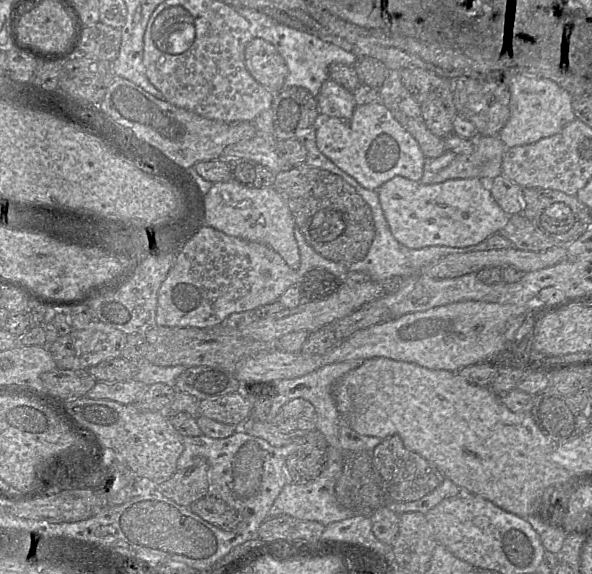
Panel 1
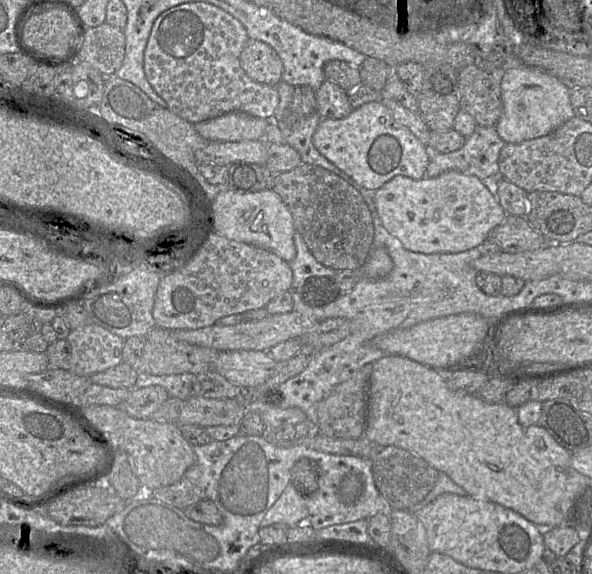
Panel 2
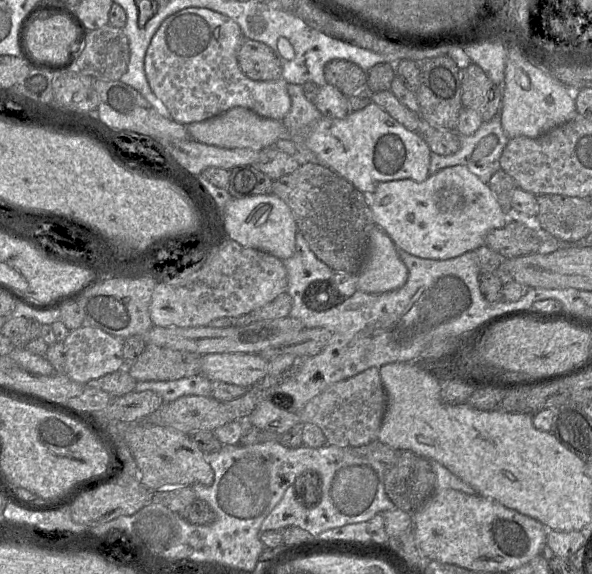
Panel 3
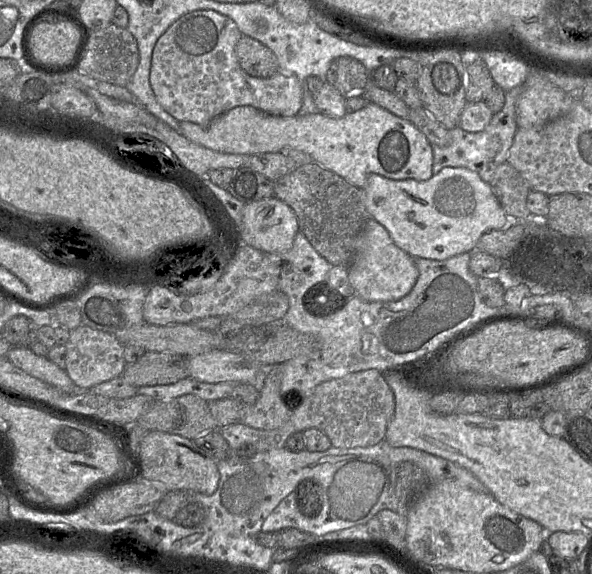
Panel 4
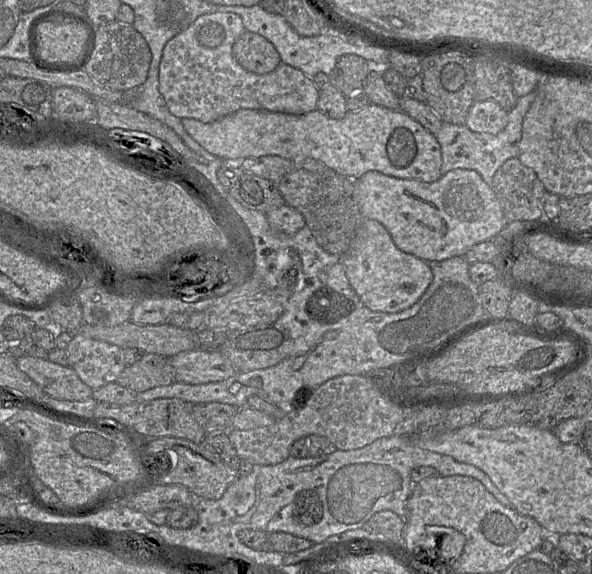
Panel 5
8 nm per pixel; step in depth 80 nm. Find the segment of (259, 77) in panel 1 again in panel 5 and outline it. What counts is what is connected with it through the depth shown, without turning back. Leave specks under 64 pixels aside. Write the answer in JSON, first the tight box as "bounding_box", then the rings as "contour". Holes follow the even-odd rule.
{"bounding_box":[232,30,281,75],"contour":[[[246,30],[235,41],[232,55],[243,69],[258,75],[272,72],[281,63],[279,53],[272,43]]]}

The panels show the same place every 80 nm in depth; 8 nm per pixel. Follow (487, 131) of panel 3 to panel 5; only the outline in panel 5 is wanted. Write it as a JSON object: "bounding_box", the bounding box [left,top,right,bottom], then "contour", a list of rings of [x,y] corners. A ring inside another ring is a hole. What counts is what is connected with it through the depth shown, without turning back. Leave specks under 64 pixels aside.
{"bounding_box":[433,90,536,185],"contour":[[[535,90],[518,97],[514,107],[508,112],[508,123],[499,133],[472,132],[465,125],[443,122],[439,131],[433,133],[437,139],[442,157],[441,175],[454,169],[471,169],[480,174],[482,179],[492,185],[492,179],[502,164],[511,158],[517,158],[522,135],[522,122],[536,96]]]}

